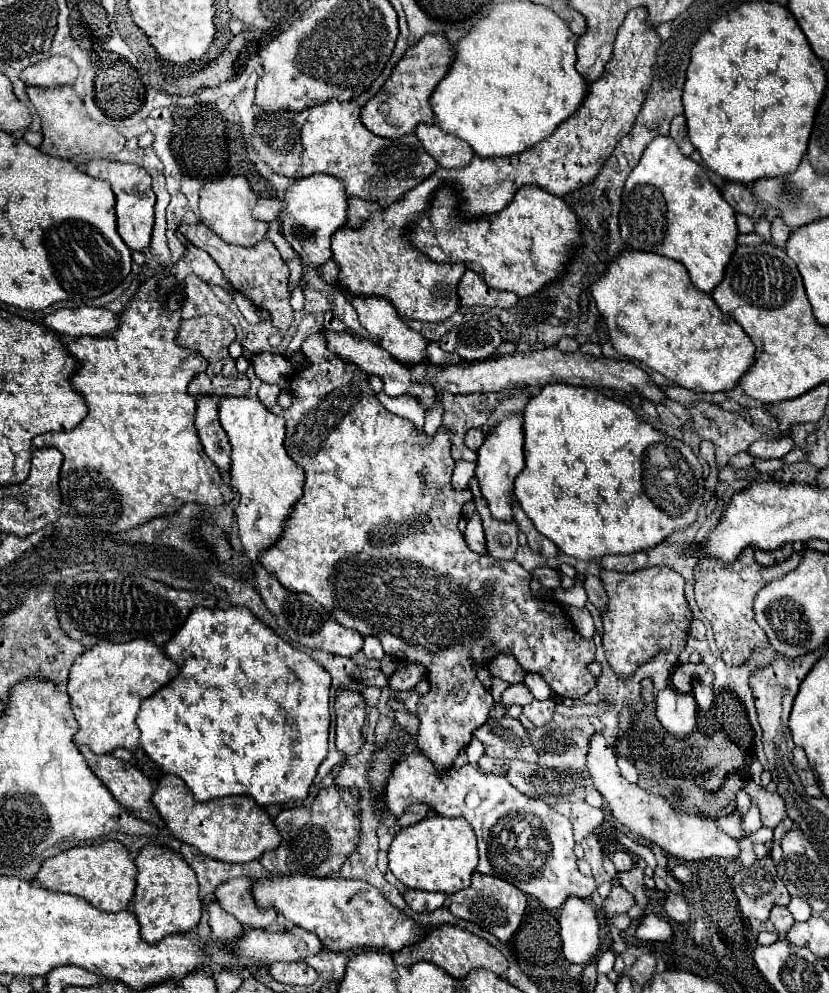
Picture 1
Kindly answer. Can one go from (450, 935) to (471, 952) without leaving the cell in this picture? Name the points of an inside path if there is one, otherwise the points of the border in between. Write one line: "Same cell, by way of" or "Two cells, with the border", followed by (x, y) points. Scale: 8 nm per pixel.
Same cell, by way of (470, 950)

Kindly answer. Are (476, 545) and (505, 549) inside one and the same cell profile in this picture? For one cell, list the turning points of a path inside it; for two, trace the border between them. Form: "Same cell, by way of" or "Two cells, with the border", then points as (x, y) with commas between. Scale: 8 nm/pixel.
Two cells, with the border (476, 512), (480, 514), (480, 517), (483, 521), (483, 528), (485, 531), (487, 543), (487, 554)

